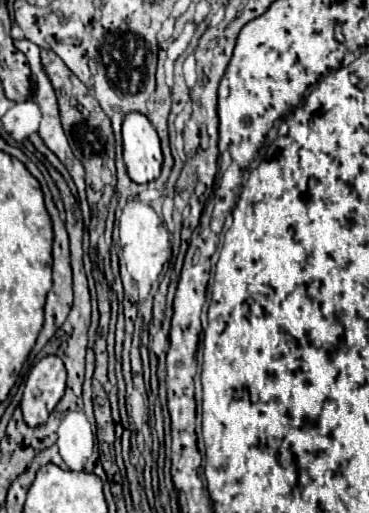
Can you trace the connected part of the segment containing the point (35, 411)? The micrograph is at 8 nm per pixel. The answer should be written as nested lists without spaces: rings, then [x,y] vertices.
[[[45,356],[33,366],[21,398],[23,420],[27,426],[33,428],[47,422],[49,412],[65,392],[65,378],[67,372],[59,356]]]

